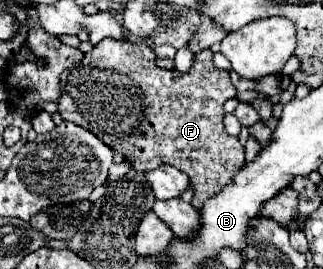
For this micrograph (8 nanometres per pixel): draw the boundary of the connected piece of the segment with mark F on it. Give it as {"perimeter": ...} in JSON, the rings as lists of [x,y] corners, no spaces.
{"perimeter":[[[104,39],[94,45],[90,53],[84,53],[84,59],[76,63],[76,67],[64,71],[60,87],[62,95],[58,99],[58,113],[64,121],[72,121],[94,133],[102,143],[112,147],[112,151],[122,153],[124,161],[136,171],[150,171],[164,163],[184,171],[194,187],[192,207],[196,209],[202,207],[204,199],[216,195],[224,183],[230,183],[232,175],[240,171],[244,163],[244,147],[238,137],[230,137],[222,125],[222,105],[236,97],[236,89],[230,83],[228,71],[222,71],[212,63],[210,49],[196,55],[188,73],[178,73],[176,69],[160,69],[156,65],[154,49],[148,43]]]}

